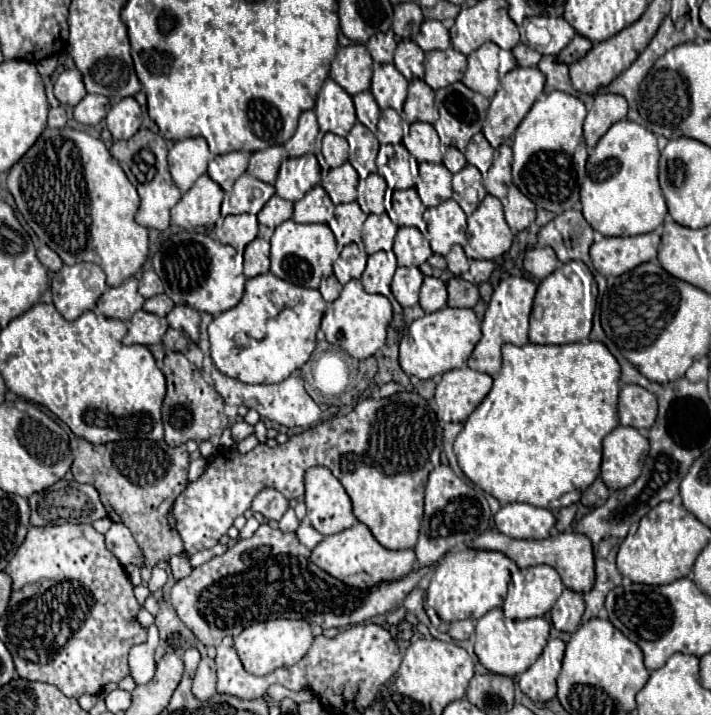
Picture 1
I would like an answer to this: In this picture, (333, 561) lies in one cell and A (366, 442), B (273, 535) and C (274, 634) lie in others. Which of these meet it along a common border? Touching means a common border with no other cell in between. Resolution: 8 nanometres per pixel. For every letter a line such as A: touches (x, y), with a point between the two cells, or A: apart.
A: touches (379, 542)
B: touches (349, 585)
C: apart

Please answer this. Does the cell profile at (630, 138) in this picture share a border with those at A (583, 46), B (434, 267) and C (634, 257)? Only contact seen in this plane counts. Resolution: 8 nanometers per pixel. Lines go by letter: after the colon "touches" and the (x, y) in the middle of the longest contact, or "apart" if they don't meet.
A: apart
B: apart
C: touches (631, 235)

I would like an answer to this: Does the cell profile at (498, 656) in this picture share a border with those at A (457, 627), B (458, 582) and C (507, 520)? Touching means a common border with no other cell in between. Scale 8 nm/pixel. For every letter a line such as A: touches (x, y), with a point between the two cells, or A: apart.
A: touches (474, 628)
B: touches (487, 612)
C: apart

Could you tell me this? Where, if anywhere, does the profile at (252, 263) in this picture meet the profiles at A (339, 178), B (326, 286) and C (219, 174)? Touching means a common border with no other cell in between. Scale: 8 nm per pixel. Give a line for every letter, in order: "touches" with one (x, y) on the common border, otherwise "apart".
A: apart
B: apart
C: apart

